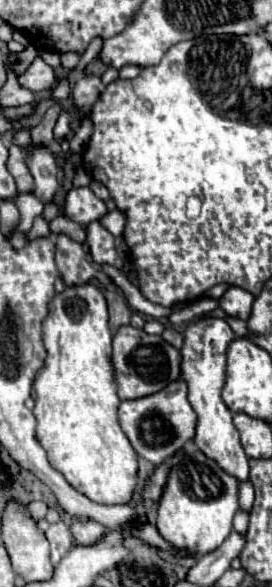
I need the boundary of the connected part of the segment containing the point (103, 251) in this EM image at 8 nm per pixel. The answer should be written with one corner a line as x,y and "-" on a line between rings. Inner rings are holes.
99,221
87,225
87,245
91,249
95,263
113,265
121,269
121,259
115,249
115,237
105,227
101,227

